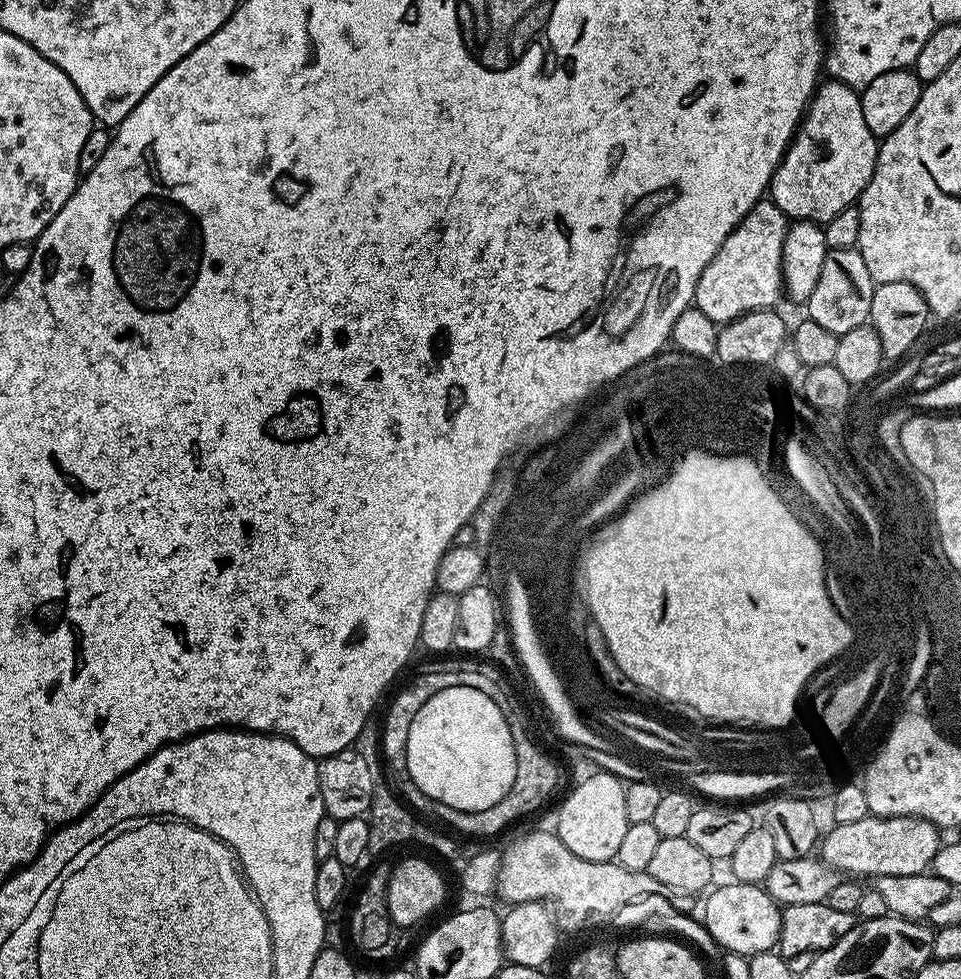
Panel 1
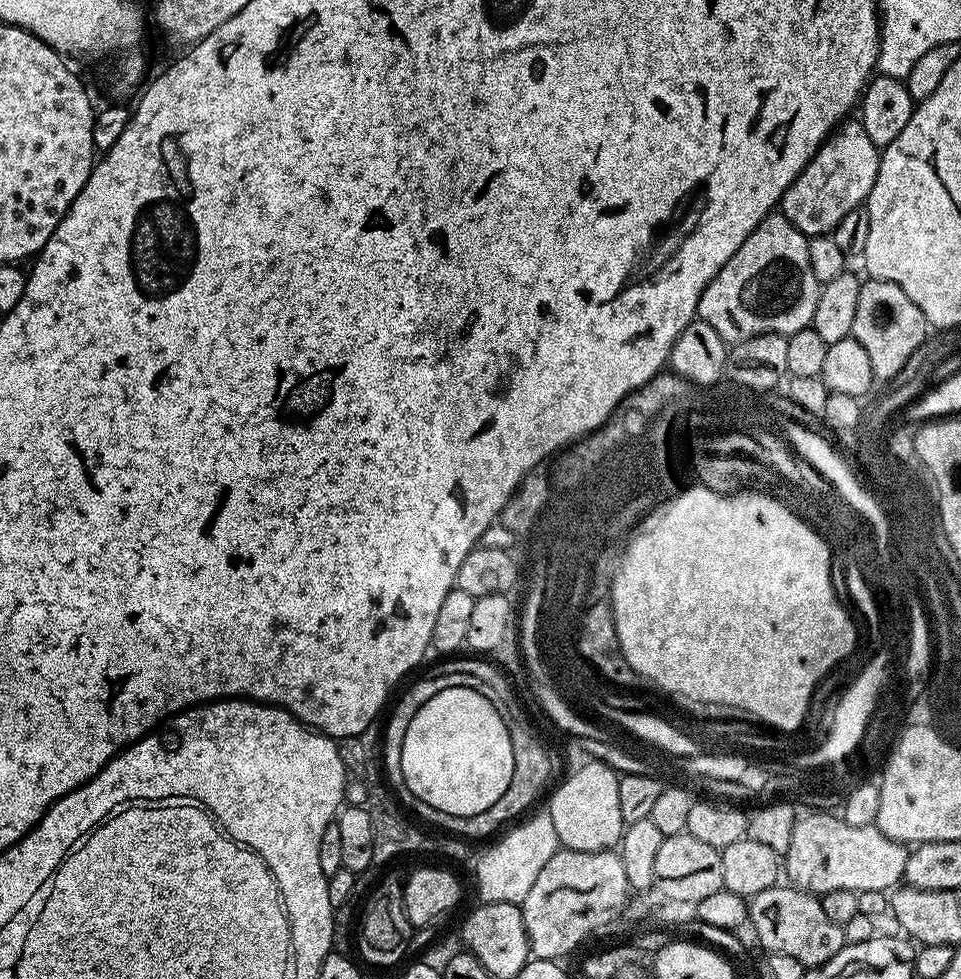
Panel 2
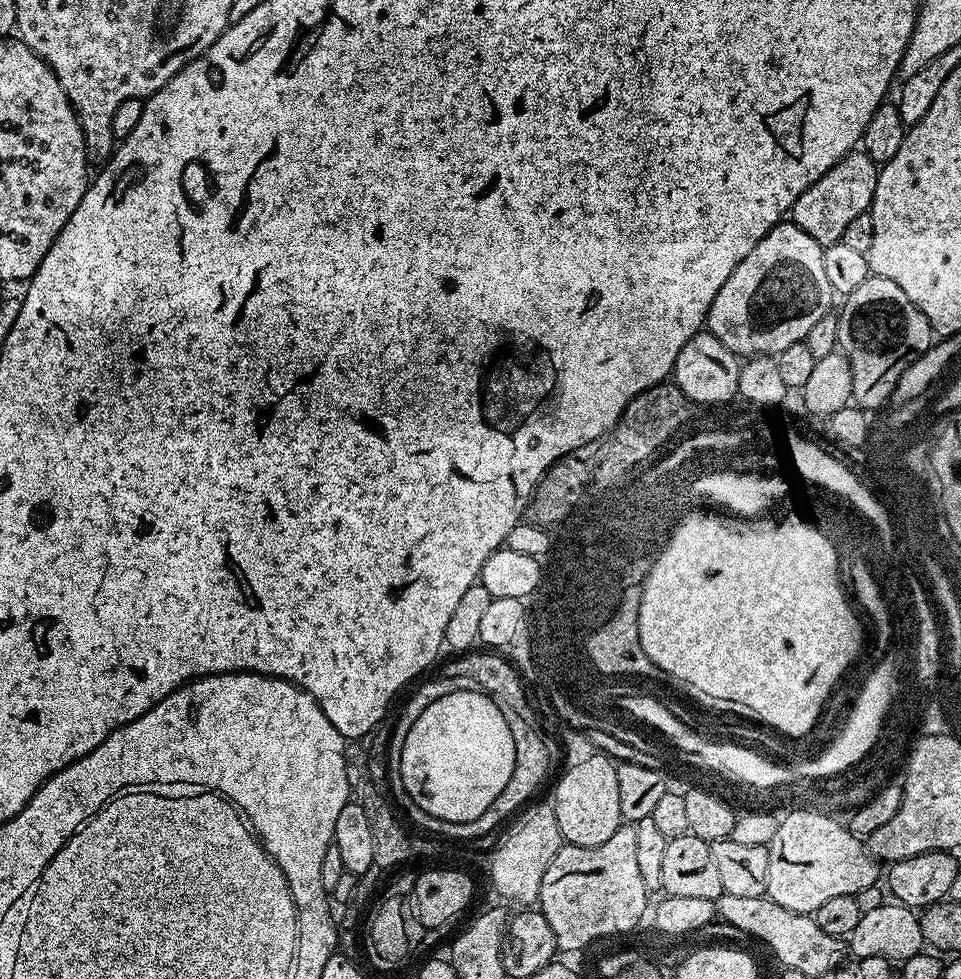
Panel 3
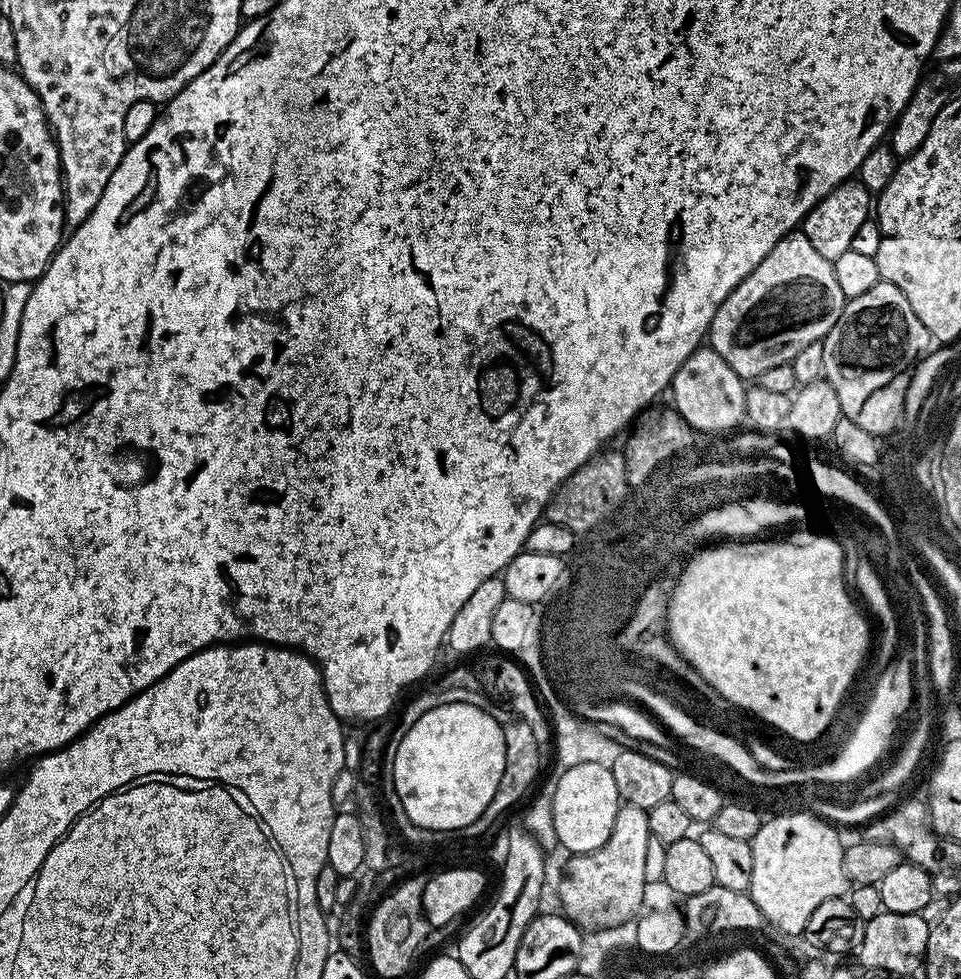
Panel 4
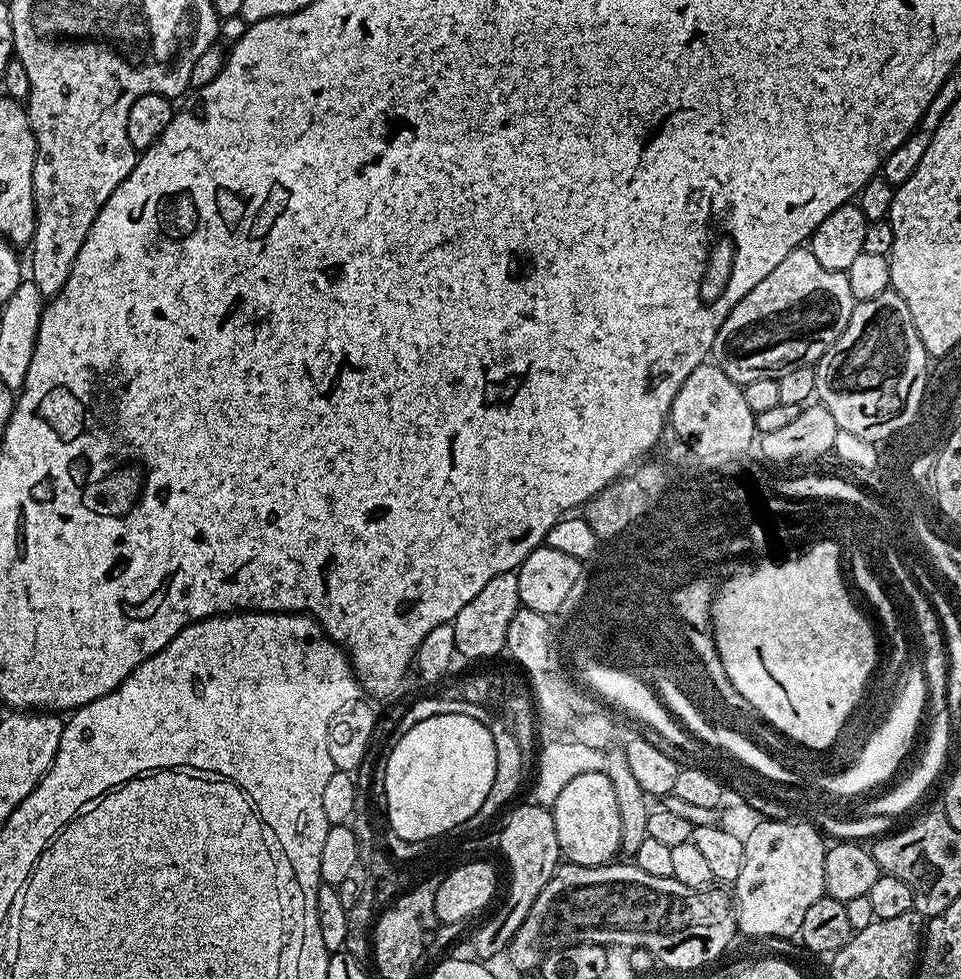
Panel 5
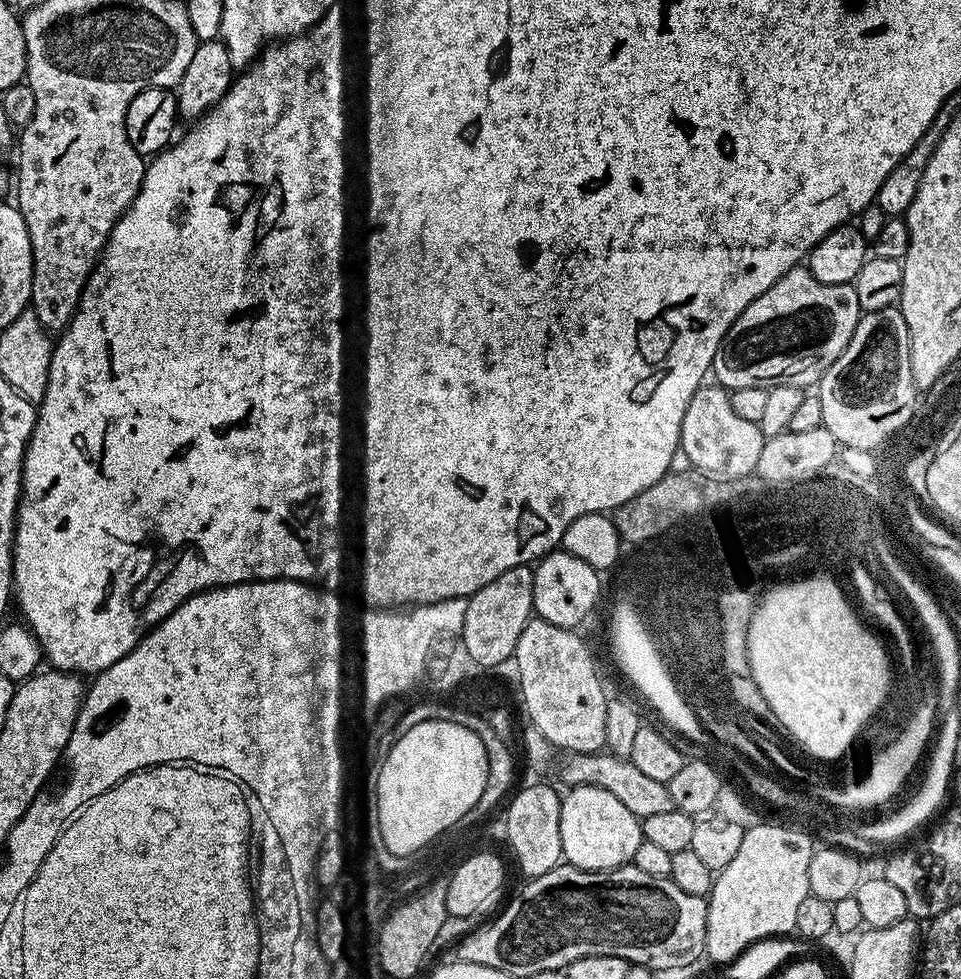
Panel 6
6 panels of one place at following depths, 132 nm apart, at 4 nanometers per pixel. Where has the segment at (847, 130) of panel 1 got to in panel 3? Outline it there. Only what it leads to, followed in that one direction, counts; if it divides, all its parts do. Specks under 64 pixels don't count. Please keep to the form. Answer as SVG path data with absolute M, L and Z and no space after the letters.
M863 150L849 152L837 164L830 166L830 170L826 170L818 182L810 185L798 198L798 202L792 204L791 223L806 230L814 242L825 246L841 243L846 226L850 226L852 219L871 209L877 171L878 166Z

